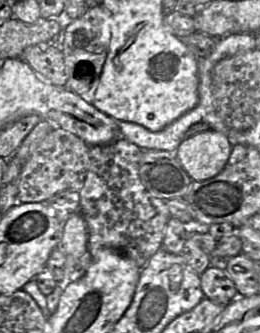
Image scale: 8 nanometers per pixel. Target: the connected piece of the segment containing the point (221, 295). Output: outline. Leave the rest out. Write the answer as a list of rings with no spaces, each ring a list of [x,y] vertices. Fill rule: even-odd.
[[[210,265],[201,275],[201,289],[204,298],[227,305],[238,297],[238,291],[221,266]]]

